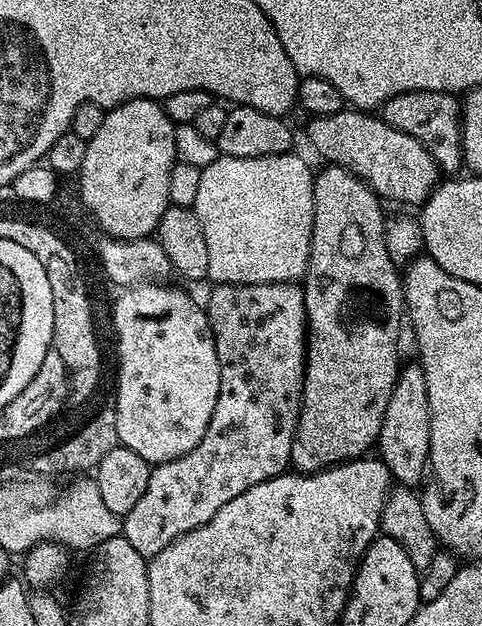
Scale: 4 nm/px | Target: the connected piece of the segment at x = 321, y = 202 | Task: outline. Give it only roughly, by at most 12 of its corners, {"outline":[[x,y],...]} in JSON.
{"outline":[[314,177],[304,397],[288,461],[377,445],[404,283],[382,199]]}

